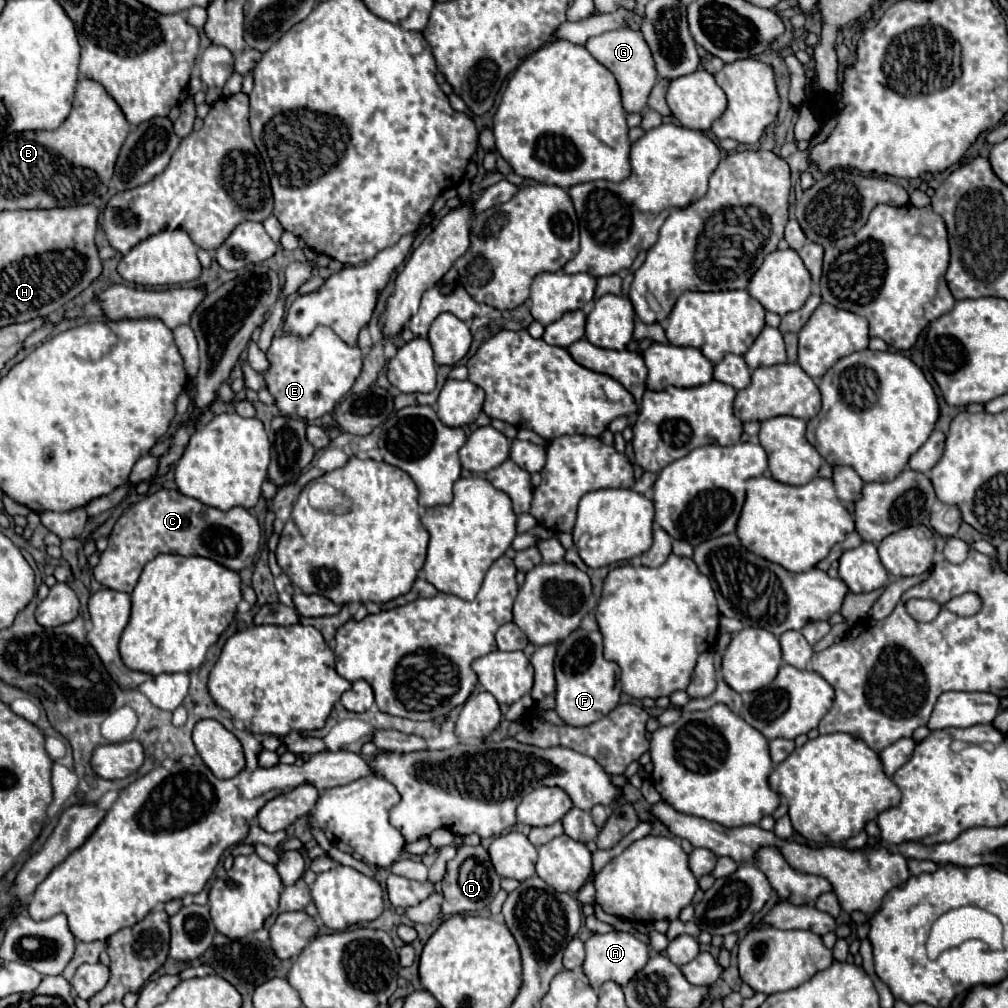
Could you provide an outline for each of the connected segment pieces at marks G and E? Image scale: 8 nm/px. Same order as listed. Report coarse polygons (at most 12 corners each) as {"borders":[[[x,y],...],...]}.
{"borders":[[[636,29],[590,37],[626,113],[646,109],[656,85],[652,53]],[[324,325],[276,335],[264,381],[278,411],[332,413],[360,347]]]}

